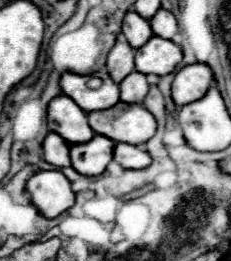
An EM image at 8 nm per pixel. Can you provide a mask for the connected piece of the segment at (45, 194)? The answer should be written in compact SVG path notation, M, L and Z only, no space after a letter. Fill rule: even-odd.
M58 169L34 173L28 179L26 189L32 195L32 203L48 219L58 217L60 213L64 213L74 205L74 193L70 189L70 181Z

